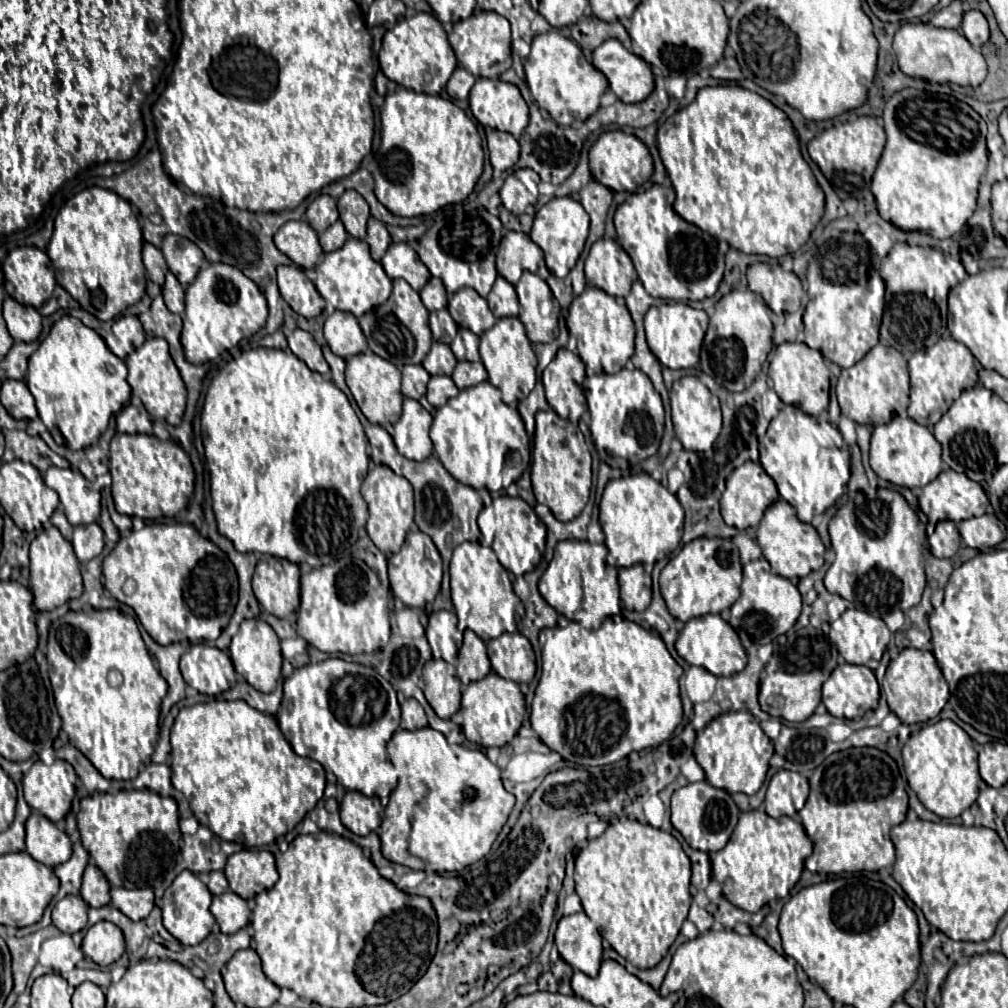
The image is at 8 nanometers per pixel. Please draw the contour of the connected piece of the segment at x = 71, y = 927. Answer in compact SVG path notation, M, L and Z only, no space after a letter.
M79 895L63 897L53 909L53 925L63 933L77 933L87 925L87 905Z

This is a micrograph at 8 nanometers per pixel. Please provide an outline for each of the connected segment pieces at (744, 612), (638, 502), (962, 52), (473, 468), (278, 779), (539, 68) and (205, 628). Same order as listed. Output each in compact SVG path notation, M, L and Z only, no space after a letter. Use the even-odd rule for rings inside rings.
M765 559L751 561L743 567L741 597L731 607L729 619L731 627L741 635L741 639L745 639L747 635L753 643L759 645L771 643L773 639L787 633L795 625L799 613L801 613L801 595L797 587L789 579L771 573L771 567Z
M647 473L611 479L605 485L599 503L599 523L605 533L608 550L605 561L615 567L631 567L635 563L655 563L671 555L683 535L683 507L677 495L657 483Z
M905 23L895 33L893 51L897 55L899 69L909 77L937 83L957 83L963 87L977 87L987 77L983 55L975 51L957 29L939 29L931 23Z
M489 381L463 389L437 409L431 441L445 469L473 489L487 487L488 491L496 492L509 487L521 477L531 459L531 443L519 411L503 403L499 391ZM445 441L449 443L451 457L445 457Z
M214 698L183 707L171 727L171 747L171 781L175 789L187 797L197 821L223 841L233 841L243 847L269 845L277 837L293 831L324 795L327 780L321 763L299 757L285 741L275 717L245 705L245 701Z
M555 29L541 33L533 37L527 61L529 63L525 63L525 75L531 95L553 121L559 125L571 125L573 121L585 121L599 109L601 95L609 87L607 77L585 59L581 47L573 39L557 33Z
M151 523L145 525L141 531L133 531L131 535L123 537L115 549L105 557L102 563L102 574L105 577L105 587L109 593L129 605L145 631L159 643L159 645L169 645L181 639L189 639L191 643L195 641L215 641L223 627L229 623L233 609L237 605L237 575L235 567L229 561L229 557L209 539L201 537L193 525L183 525L183 523ZM127 579L133 579L137 583L137 589L131 595L123 593L123 583Z

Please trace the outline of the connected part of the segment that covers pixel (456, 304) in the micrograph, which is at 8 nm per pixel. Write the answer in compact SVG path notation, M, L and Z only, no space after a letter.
M459 289L451 297L447 309L459 327L471 329L477 335L495 325L495 317L487 307L487 301L475 289Z

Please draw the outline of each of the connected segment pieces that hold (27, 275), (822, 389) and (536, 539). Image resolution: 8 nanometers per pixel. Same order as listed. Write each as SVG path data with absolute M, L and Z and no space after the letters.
M17 247L3 263L5 287L15 301L39 309L52 297L57 285L53 270L47 253L41 249Z
M781 343L775 347L769 361L769 379L779 399L787 405L795 405L805 413L817 417L829 407L829 367L825 357L807 347L805 343Z
M501 495L494 499L492 504L484 507L477 519L481 532L481 542L489 546L497 553L499 563L521 576L533 570L542 559L542 551L545 551L545 535L547 527L545 523L535 515L533 507L529 507L521 497L509 497Z

